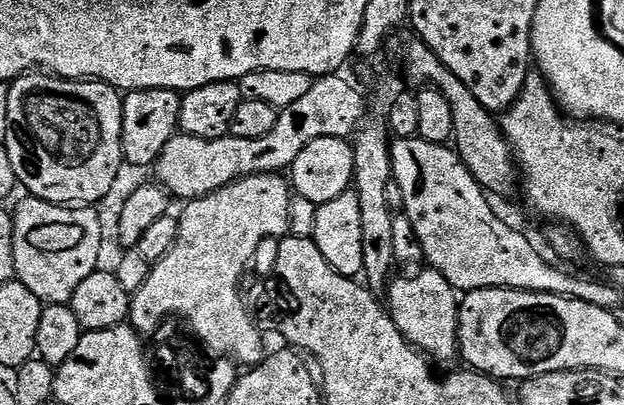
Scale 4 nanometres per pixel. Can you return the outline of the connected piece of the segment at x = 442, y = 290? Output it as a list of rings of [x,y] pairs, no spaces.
[[[422,268],[411,273],[408,278],[395,277],[389,283],[388,295],[390,294],[390,306],[388,302],[388,313],[390,318],[400,328],[400,332],[416,350],[421,350],[427,358],[446,362],[449,358],[457,359],[460,351],[458,349],[458,307],[460,305],[459,291],[454,289],[448,280],[438,270],[433,268]]]

